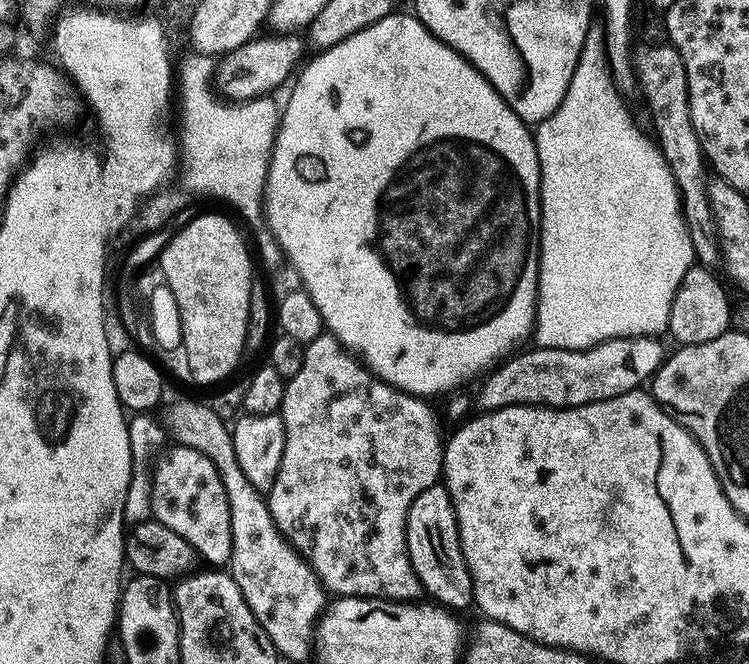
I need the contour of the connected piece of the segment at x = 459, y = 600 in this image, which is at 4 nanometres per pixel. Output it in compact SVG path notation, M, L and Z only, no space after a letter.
M437 482L410 506L406 518L406 542L412 568L418 574L421 589L437 596L439 603L449 610L464 608L470 604L470 577L464 557L460 554L460 535L452 514L452 499L443 483Z

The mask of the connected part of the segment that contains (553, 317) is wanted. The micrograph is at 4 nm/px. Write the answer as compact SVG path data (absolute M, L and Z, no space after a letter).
M584 136L580 156L568 160L564 200L560 200L564 208L556 212L556 220L552 204L548 216L540 213L540 286L534 325L539 347L578 352L622 336L656 338L667 333L674 294L686 270L693 267L694 253L676 179L668 180L668 188L660 188L656 164L648 164L644 156L648 156L644 144L632 144L628 136Z

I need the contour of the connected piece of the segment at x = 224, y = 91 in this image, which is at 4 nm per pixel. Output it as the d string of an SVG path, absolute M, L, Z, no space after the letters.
M296 34L267 35L250 39L242 46L238 46L238 50L225 52L215 61L214 88L225 101L257 100L260 96L275 93L275 88L279 84L287 85L290 77L297 71L296 62L300 58L301 37Z

